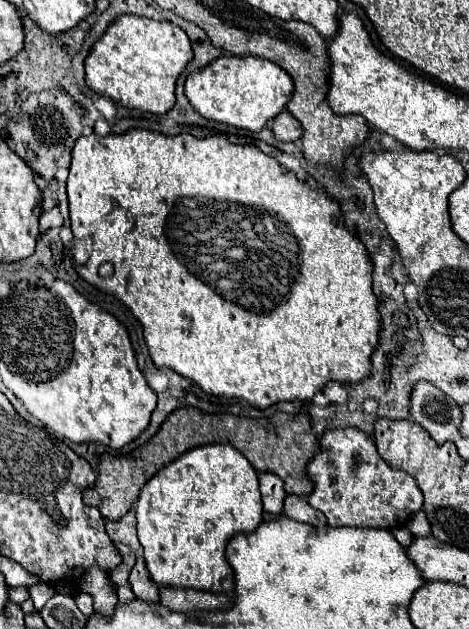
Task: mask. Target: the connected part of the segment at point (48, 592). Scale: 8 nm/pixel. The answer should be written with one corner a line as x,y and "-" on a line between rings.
39,583
39,585
33,585
33,587
27,587
33,603
35,603
35,611
39,613
43,609
43,605
55,594
54,588
47,583

